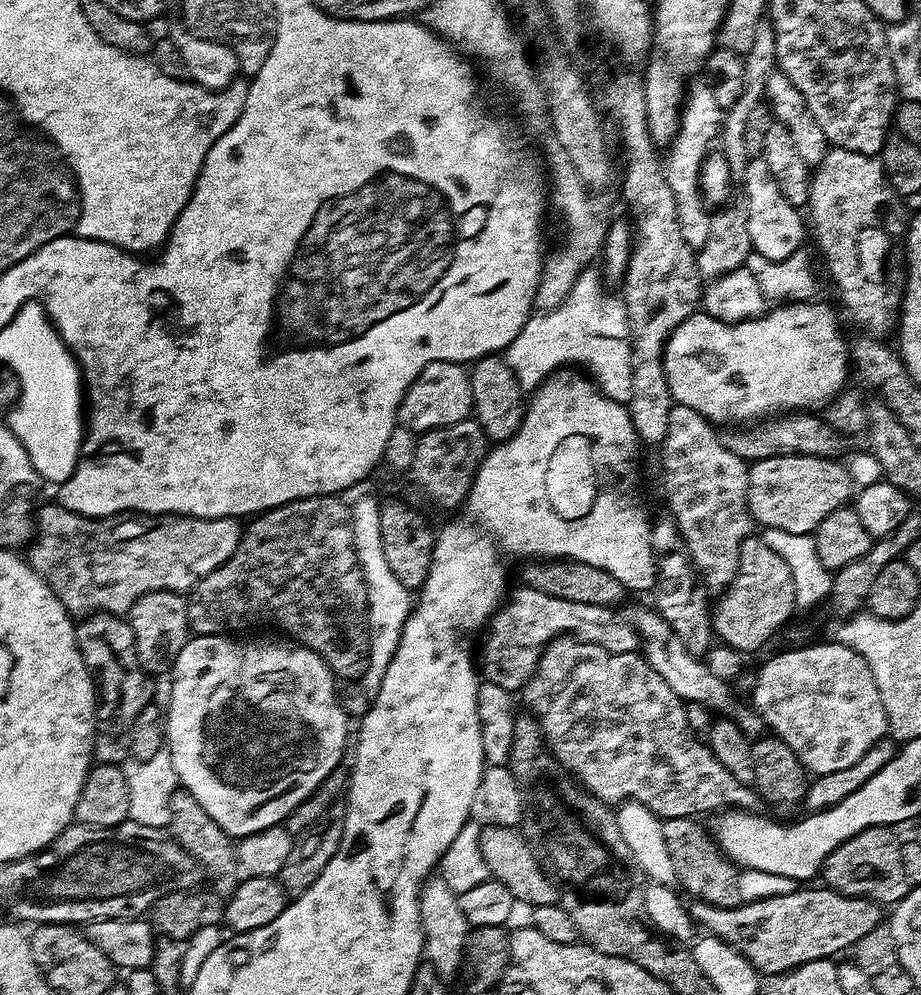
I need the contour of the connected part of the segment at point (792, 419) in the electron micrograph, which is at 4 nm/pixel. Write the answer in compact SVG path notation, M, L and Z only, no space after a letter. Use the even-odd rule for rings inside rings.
M788 414L783 418L772 418L767 422L757 423L747 430L724 430L719 433L720 441L722 446L726 446L726 450L738 454L738 458L745 462L765 460L771 456L843 457L845 433L839 432L837 428L831 428L819 415L812 415L816 414Z

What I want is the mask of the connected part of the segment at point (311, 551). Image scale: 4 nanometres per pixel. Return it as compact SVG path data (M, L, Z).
M339 495L307 496L301 500L272 508L269 512L253 515L240 533L238 550L234 550L234 554L230 554L230 558L226 558L226 562L222 562L222 566L218 570L206 574L206 578L199 580L187 597L189 629L197 636L218 636L225 630L236 634L239 633L239 628L248 628L251 624L256 624L260 619L264 619L266 623L281 628L288 635L285 637L291 638L295 643L318 654L341 681L359 681L364 671L367 670L368 655L370 654L367 626L367 586L364 584L363 570L359 566L358 554L355 552L352 510L347 503L344 505L340 500L343 499Z

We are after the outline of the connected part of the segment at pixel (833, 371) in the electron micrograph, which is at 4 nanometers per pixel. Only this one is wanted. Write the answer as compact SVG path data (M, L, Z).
M784 302L779 306L769 307L763 315L755 317L755 319L739 320L736 323L719 320L703 310L693 312L690 318L686 318L686 322L682 322L668 336L668 341L664 347L664 369L668 372L666 380L670 386L673 401L682 406L690 406L690 410L698 410L698 414L702 414L713 425L728 426L731 425L728 423L733 420L736 423L733 425L744 426L749 422L759 421L761 418L772 418L777 414L787 413L789 410L812 410L815 409L812 408L815 404L821 403L820 405L823 405L825 402L839 396L845 387L844 379L848 376L848 366L850 368L850 348L846 342L844 345L844 336L840 333L840 324L836 321L835 314L826 305L816 303Z

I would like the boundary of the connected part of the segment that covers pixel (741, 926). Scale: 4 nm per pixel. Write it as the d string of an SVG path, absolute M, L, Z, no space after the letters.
M800 886L795 892L787 892L781 896L771 896L761 900L749 900L739 904L737 908L723 908L693 899L690 911L693 921L705 933L717 936L756 967L757 973L765 977L776 976L779 972L791 973L799 964L814 962L825 958L839 957L839 952L851 949L858 938L870 934L885 919L886 912L875 900L866 896L843 896L841 892L827 886Z

